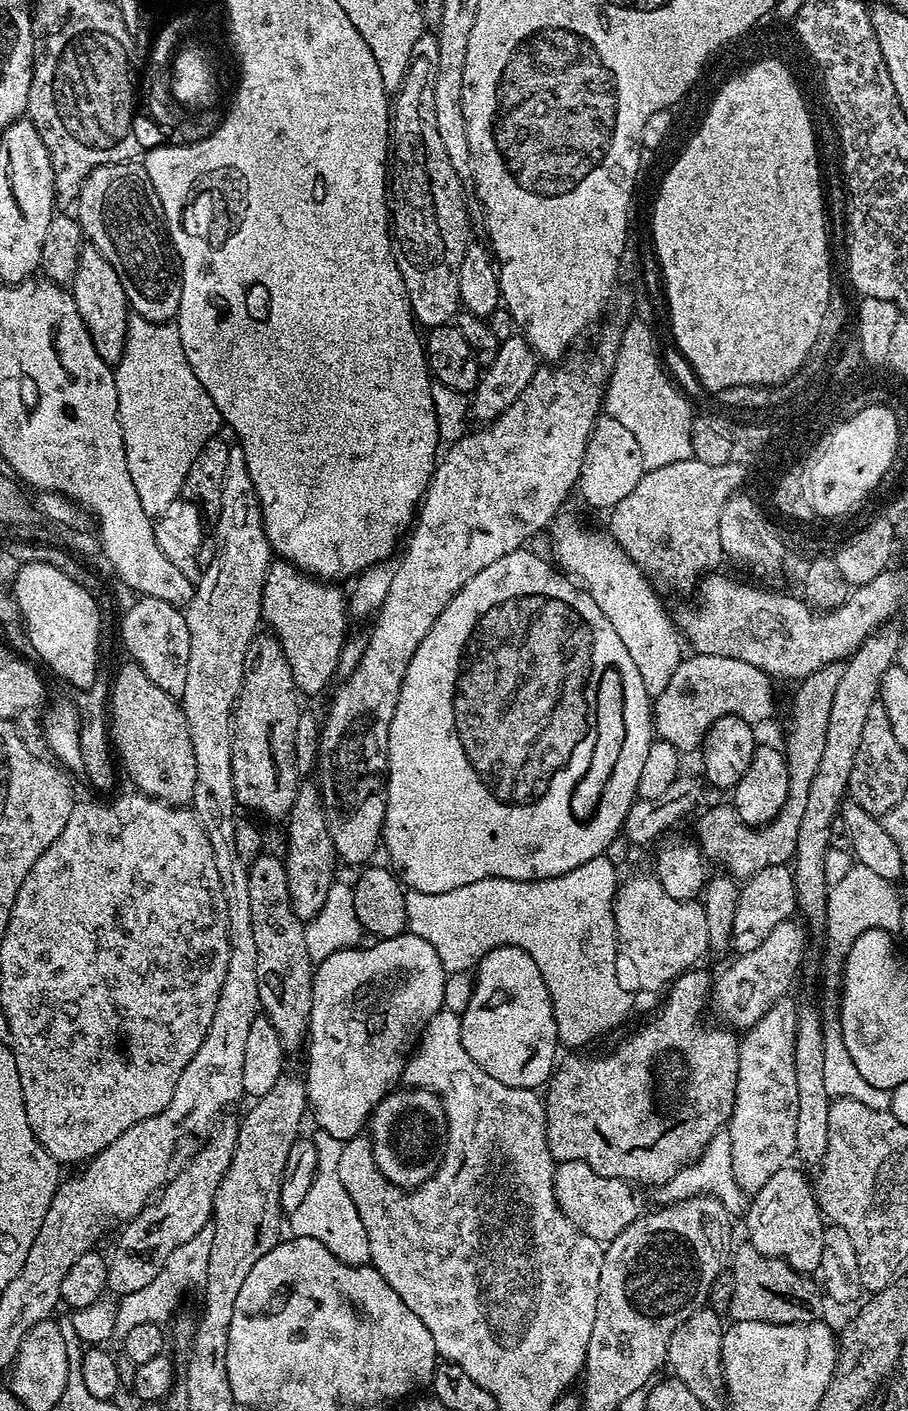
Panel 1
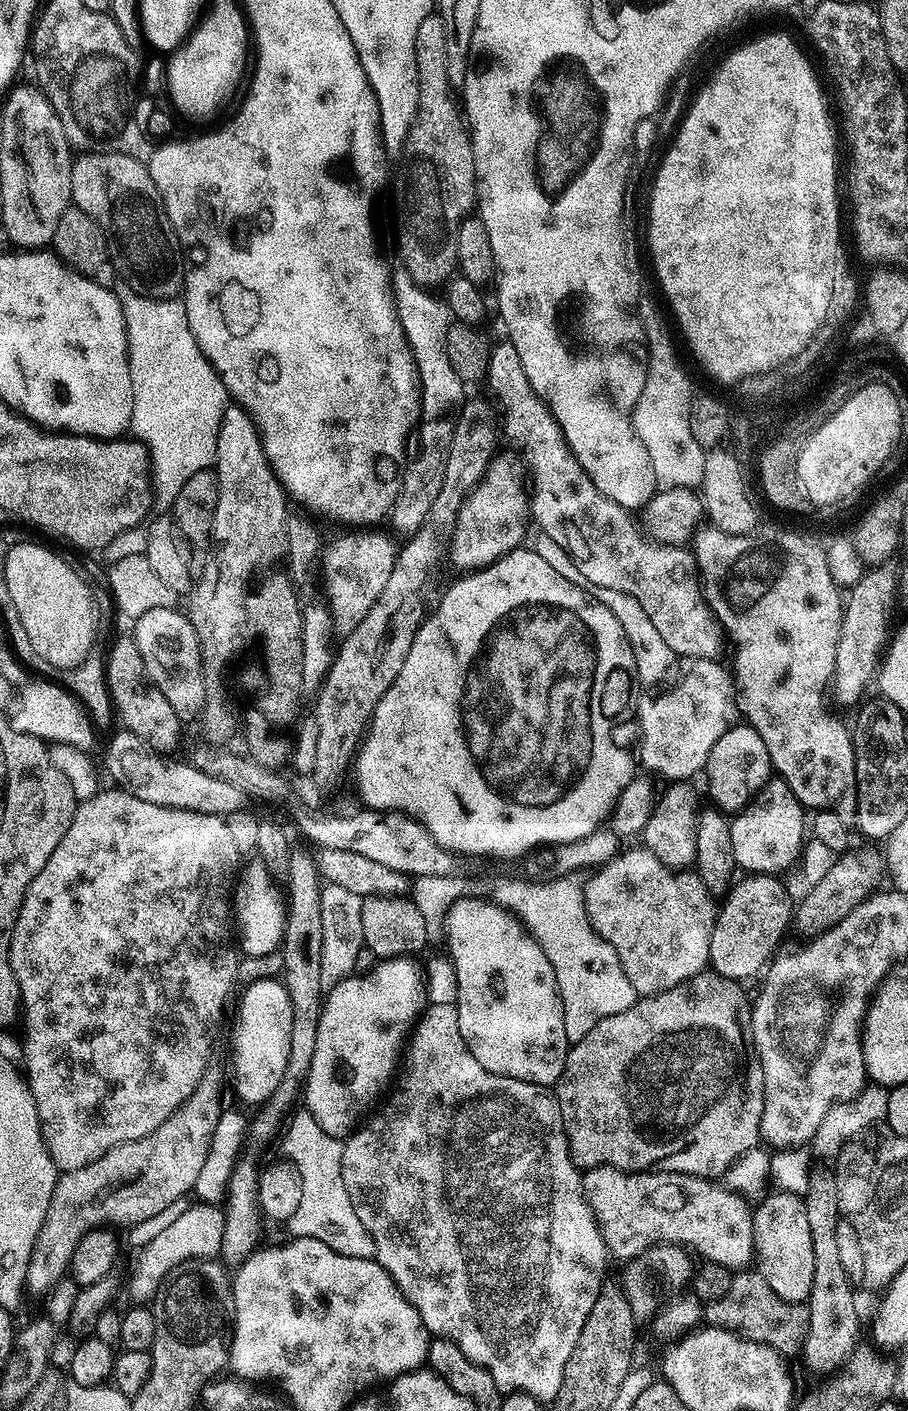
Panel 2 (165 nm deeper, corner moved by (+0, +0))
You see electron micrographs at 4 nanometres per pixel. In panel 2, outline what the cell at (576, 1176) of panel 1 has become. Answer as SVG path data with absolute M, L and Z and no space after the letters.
M610 1166L589 1168L583 1173L583 1177L584 1196L587 1197L588 1205L598 1222L604 1245L620 1262L633 1260L651 1248L675 1245L697 1257L700 1255L701 1261L733 1270L747 1269L751 1265L748 1263L753 1263L756 1255L753 1205L723 1183L720 1185L715 1179L681 1172L623 1172Z

